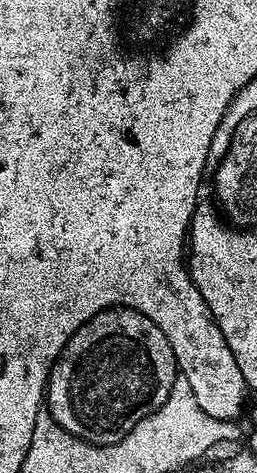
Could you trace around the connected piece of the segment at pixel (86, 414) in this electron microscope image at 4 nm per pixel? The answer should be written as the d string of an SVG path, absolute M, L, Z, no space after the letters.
M113 306L82 324L82 328L74 332L60 353L48 375L46 410L59 426L83 442L95 446L112 446L125 438L134 424L138 424L138 420L146 420L146 416L162 408L166 396L170 396L170 388L177 380L174 352L170 348L170 340L162 336L162 328L129 306Z

